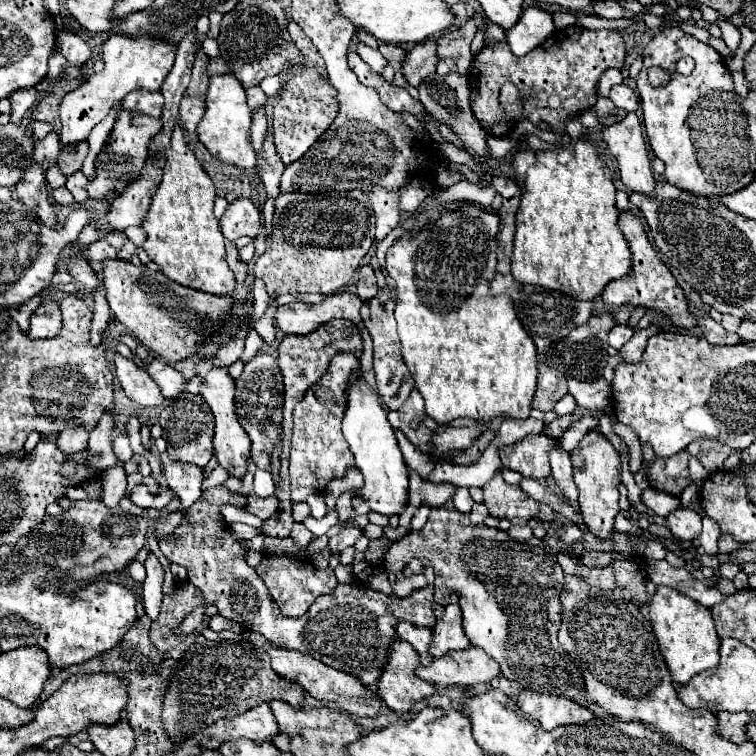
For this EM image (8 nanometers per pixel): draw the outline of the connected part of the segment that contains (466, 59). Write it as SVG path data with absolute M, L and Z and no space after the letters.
M473 18L467 20L467 24L461 30L451 30L443 36L437 38L437 58L445 60L445 58L455 58L459 72L467 74L473 54L469 50L469 44L473 40L473 32L475 32L475 22Z

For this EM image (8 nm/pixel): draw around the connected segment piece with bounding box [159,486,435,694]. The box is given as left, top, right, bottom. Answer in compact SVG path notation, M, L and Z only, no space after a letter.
M221 486L203 492L203 498L185 510L183 522L175 528L175 532L159 542L165 558L187 570L189 584L199 588L205 600L217 606L221 616L263 634L273 646L299 650L331 668L359 678L361 684L375 694L379 692L377 684L387 666L385 662L389 660L391 644L397 640L397 624L405 620L417 628L435 628L435 616L431 612L435 574L425 558L413 559L408 566L413 573L422 573L426 577L427 588L413 590L407 598L387 596L361 582L337 584L331 594L319 596L301 618L283 616L256 570L247 566L243 544L227 526L217 522L219 508L223 504L243 506L245 496L233 494Z

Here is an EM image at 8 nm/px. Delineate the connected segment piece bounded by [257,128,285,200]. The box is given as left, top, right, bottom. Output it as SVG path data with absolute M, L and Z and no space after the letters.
M267 128L263 148L261 148L261 152L257 152L257 170L259 170L261 180L265 184L267 196L275 200L279 196L279 180L281 180L281 174L285 170L285 164L281 162L279 154L275 150L271 128Z

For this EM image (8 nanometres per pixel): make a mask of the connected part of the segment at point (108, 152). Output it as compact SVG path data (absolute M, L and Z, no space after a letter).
M119 108L117 122L115 122L111 136L109 136L109 144L97 156L97 176L87 186L89 196L95 200L105 200L107 192L111 192L111 190L117 192L117 178L125 178L127 184L133 182L145 164L147 144L159 130L161 130L161 118L151 118L147 114L129 112L125 108Z

